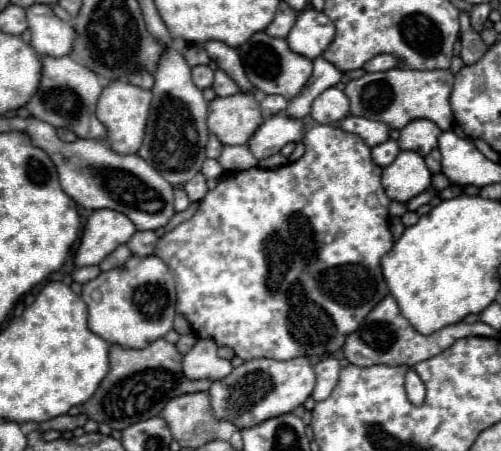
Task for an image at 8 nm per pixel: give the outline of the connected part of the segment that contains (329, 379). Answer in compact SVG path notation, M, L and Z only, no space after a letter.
M329 356L329 358L325 358L325 360L321 360L321 362L315 364L317 386L315 386L315 390L313 390L311 396L317 402L325 400L331 394L331 390L335 388L337 380L339 380L339 370L341 370L341 366L339 366L339 360L335 356Z

